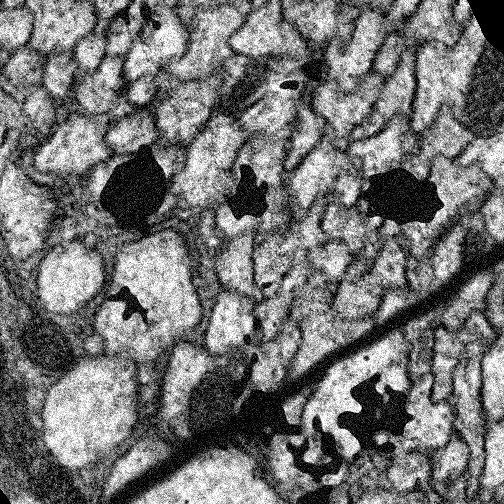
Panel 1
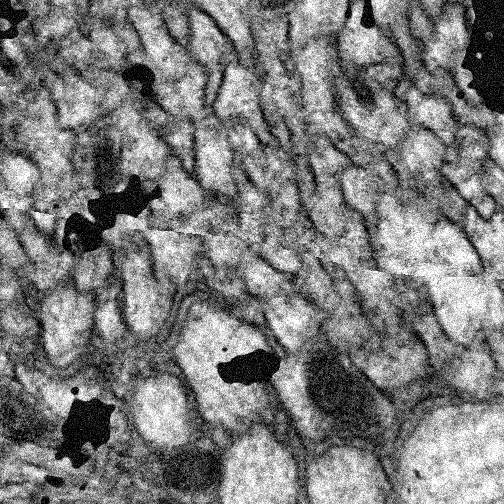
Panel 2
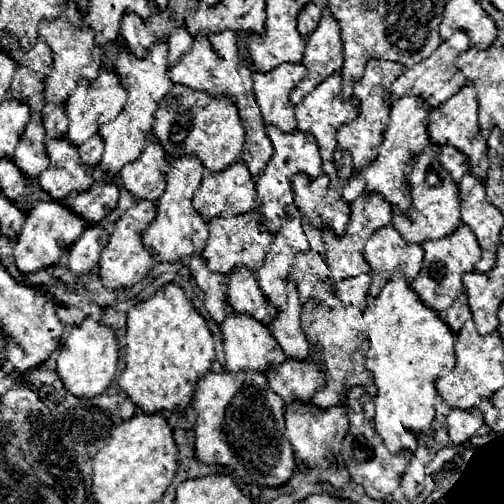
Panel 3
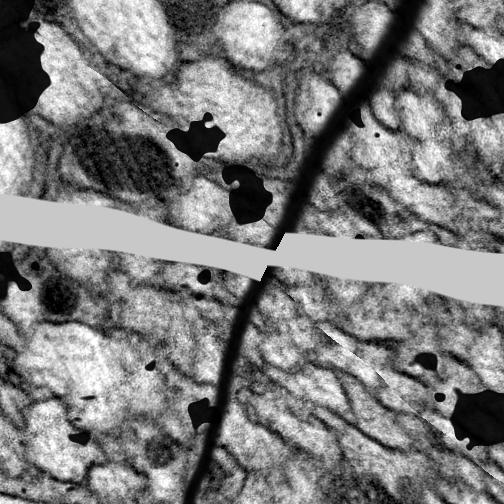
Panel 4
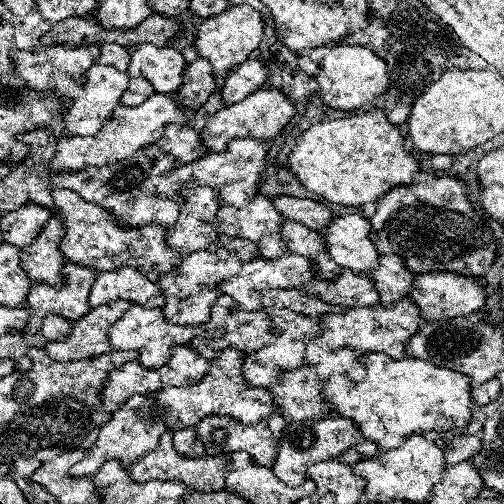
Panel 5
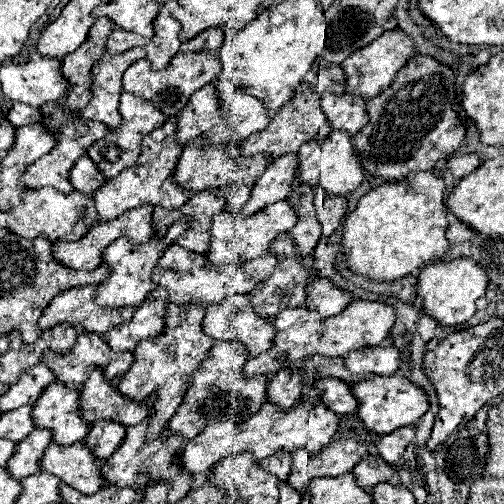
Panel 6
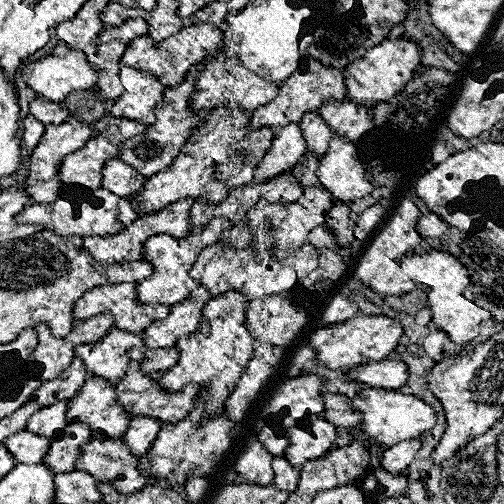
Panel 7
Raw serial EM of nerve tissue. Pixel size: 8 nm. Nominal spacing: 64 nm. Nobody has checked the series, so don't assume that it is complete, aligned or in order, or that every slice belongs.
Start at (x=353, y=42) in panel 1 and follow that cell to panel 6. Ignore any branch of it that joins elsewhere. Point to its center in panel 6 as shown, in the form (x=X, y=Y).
(x=73, y=368)

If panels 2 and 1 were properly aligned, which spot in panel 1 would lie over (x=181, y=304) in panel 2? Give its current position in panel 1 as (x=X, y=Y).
(x=163, y=231)

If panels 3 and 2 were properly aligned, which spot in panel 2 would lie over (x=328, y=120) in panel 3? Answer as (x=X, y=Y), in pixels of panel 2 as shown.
(x=249, y=107)

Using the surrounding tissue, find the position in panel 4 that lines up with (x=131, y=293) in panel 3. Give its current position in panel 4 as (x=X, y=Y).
(x=298, y=109)

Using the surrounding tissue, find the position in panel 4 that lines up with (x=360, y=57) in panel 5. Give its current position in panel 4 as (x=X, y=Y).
(x=239, y=9)

